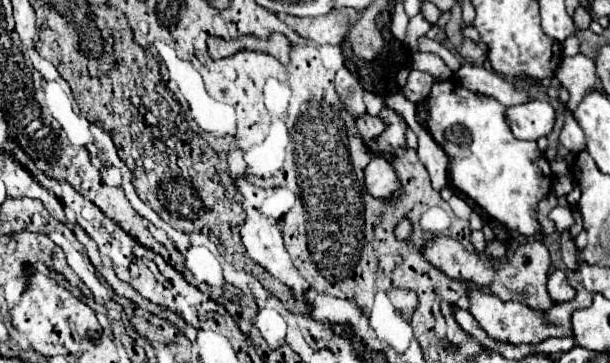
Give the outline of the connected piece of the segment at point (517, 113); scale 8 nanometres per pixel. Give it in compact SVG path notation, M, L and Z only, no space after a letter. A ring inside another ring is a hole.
M529 101L509 107L507 119L517 139L537 141L539 137L547 137L553 131L555 109L549 101Z

